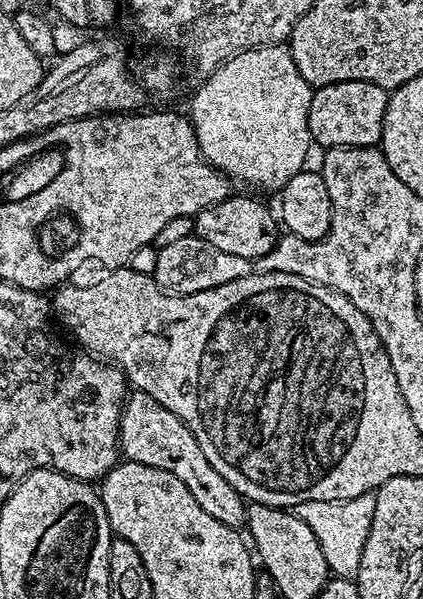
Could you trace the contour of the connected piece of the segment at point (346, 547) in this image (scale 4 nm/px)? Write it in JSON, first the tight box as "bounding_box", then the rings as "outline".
{"bounding_box":[295,493,376,579],"outline":[[[370,493],[339,501],[303,501],[296,507],[295,514],[309,526],[311,533],[315,533],[319,549],[323,549],[323,557],[327,557],[327,565],[334,576],[343,579],[356,576],[367,537],[371,533],[376,500],[376,494]]]}

